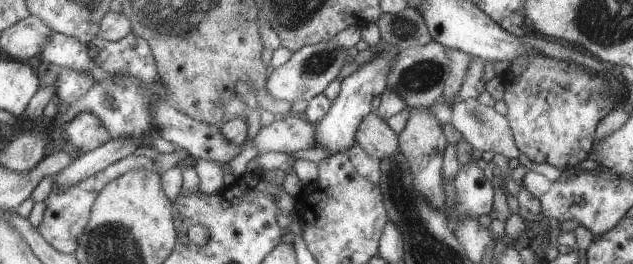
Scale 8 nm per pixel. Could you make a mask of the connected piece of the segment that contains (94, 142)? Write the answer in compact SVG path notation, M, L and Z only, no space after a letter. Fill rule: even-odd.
M83 111L64 126L65 137L79 152L92 151L112 139L110 132L92 112Z

